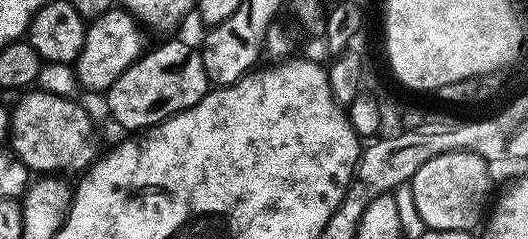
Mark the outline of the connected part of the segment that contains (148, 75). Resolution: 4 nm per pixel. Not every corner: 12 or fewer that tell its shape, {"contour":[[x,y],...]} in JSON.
{"contour":[[179,39],[107,88],[128,132],[188,111],[209,90],[202,50]]}

